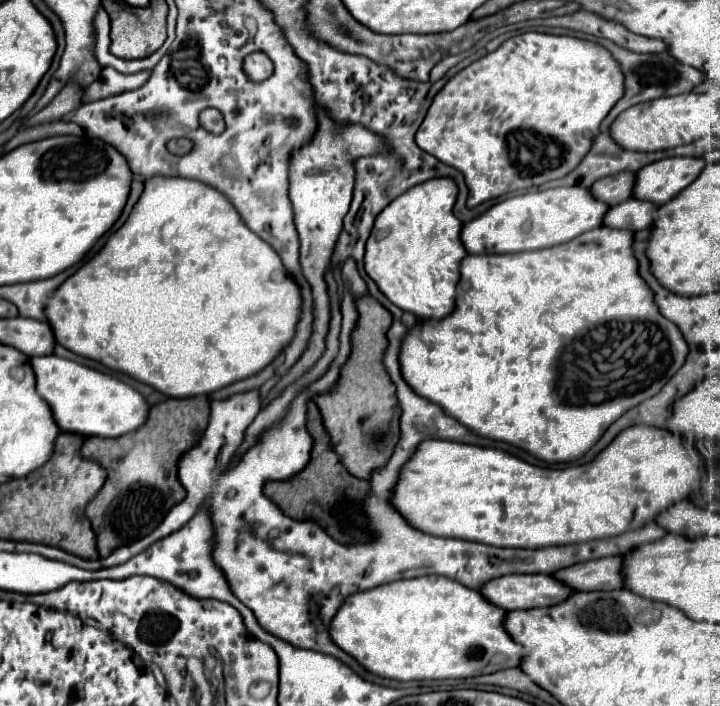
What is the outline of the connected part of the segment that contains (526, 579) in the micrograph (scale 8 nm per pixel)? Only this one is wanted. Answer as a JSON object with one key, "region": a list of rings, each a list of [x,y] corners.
{"region":[[[505,575],[481,587],[481,595],[505,611],[551,607],[573,593],[553,575]]]}

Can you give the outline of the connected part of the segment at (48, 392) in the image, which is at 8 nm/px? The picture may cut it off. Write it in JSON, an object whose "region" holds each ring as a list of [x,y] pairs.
{"region":[[[47,355],[31,359],[31,367],[37,377],[37,393],[55,409],[53,419],[67,433],[81,433],[85,437],[121,437],[137,431],[149,415],[149,405],[139,391],[119,381],[113,375],[95,371],[75,361]]]}

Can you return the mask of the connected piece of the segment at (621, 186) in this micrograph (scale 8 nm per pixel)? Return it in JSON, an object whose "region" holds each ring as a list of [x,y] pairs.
{"region":[[[621,171],[613,177],[599,179],[591,185],[591,193],[595,199],[607,203],[607,205],[617,205],[633,197],[633,187],[635,187],[635,173],[631,171]]]}

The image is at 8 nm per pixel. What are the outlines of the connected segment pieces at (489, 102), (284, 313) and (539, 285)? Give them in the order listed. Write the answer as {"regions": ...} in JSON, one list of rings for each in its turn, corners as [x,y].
{"regions":[[[[521,33],[499,45],[497,51],[471,63],[435,95],[427,117],[423,119],[415,143],[465,175],[469,187],[467,207],[501,197],[505,193],[539,187],[547,181],[561,179],[589,153],[601,121],[625,93],[621,65],[605,47],[593,41],[569,35]]],[[[153,177],[145,183],[145,191],[133,207],[125,225],[109,237],[105,247],[87,261],[75,275],[71,275],[63,287],[59,287],[45,305],[45,315],[53,333],[57,335],[57,343],[67,347],[69,351],[95,359],[113,371],[121,371],[131,375],[133,379],[147,383],[161,391],[167,397],[193,397],[193,395],[209,395],[229,383],[237,383],[247,379],[249,375],[257,375],[257,371],[265,369],[295,337],[297,319],[301,319],[301,293],[297,283],[291,279],[289,271],[281,263],[281,257],[251,229],[245,227],[237,211],[231,203],[227,203],[225,195],[215,191],[213,187],[191,181],[191,179],[173,179],[173,177]]],[[[597,227],[577,239],[539,251],[507,253],[507,255],[467,255],[461,261],[461,279],[457,283],[455,311],[445,319],[427,319],[417,323],[405,337],[401,347],[401,371],[407,383],[425,399],[437,403],[447,415],[461,421],[465,427],[477,431],[477,435],[511,443],[525,449],[533,457],[547,463],[571,463],[583,457],[607,431],[633,405],[657,395],[661,387],[681,369],[687,357],[687,343],[681,331],[657,311],[653,303],[653,291],[645,287],[645,281],[637,275],[637,259],[633,259],[633,233],[625,229]]]]}

